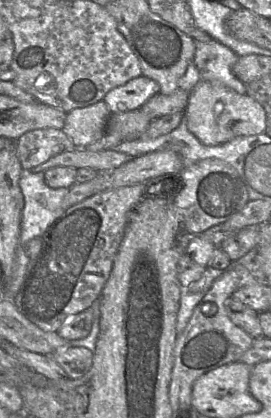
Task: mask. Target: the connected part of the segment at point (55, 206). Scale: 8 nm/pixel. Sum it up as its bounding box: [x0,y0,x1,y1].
[19,169,104,251]

